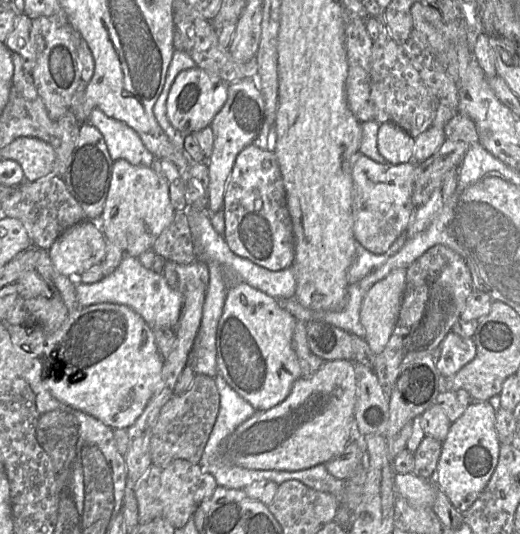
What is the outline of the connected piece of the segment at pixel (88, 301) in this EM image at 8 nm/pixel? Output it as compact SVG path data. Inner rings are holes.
M146 251L138 258L124 255L119 266L109 275L98 282L86 284L74 280L76 298L80 306L90 306L99 303L115 303L126 305L138 313L152 328L176 329L184 304L184 293L187 285L193 278L201 278L208 286L209 271L207 263L195 260L191 264L177 265L176 273L179 284L170 286L163 273L153 270L156 254Z

